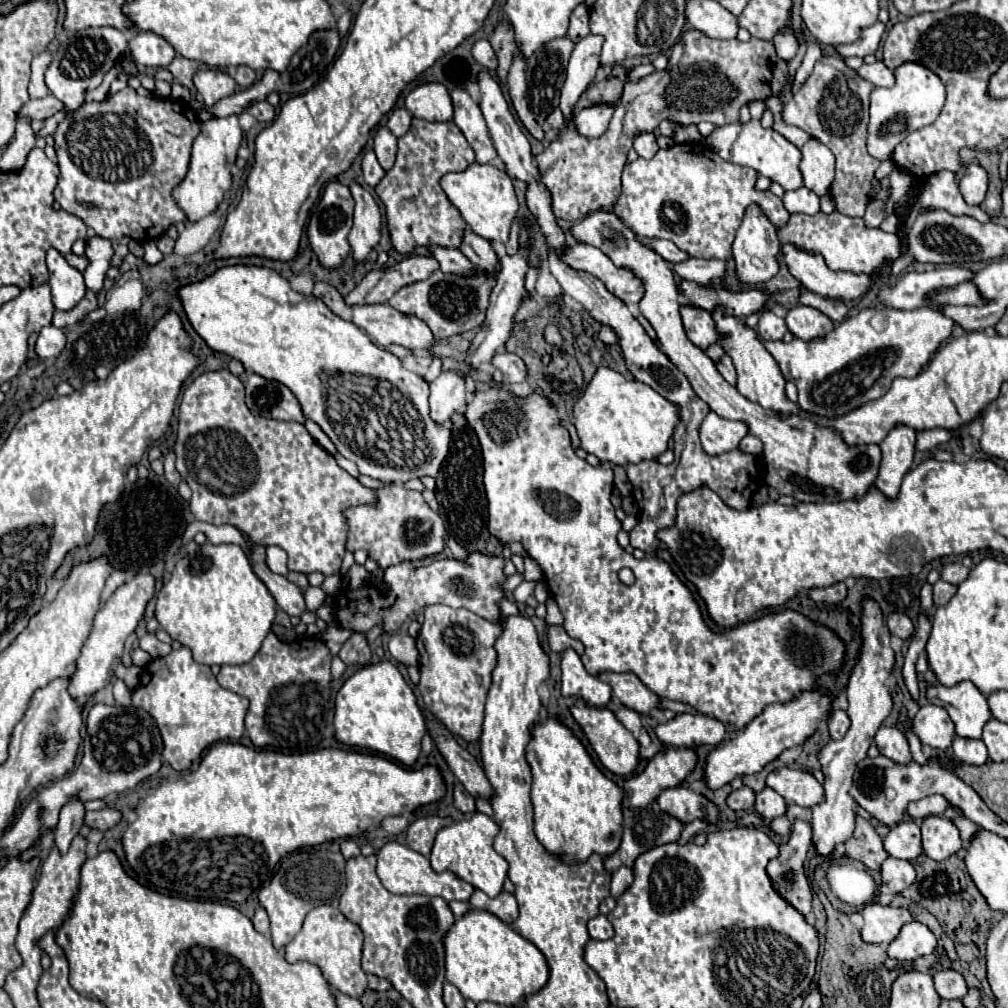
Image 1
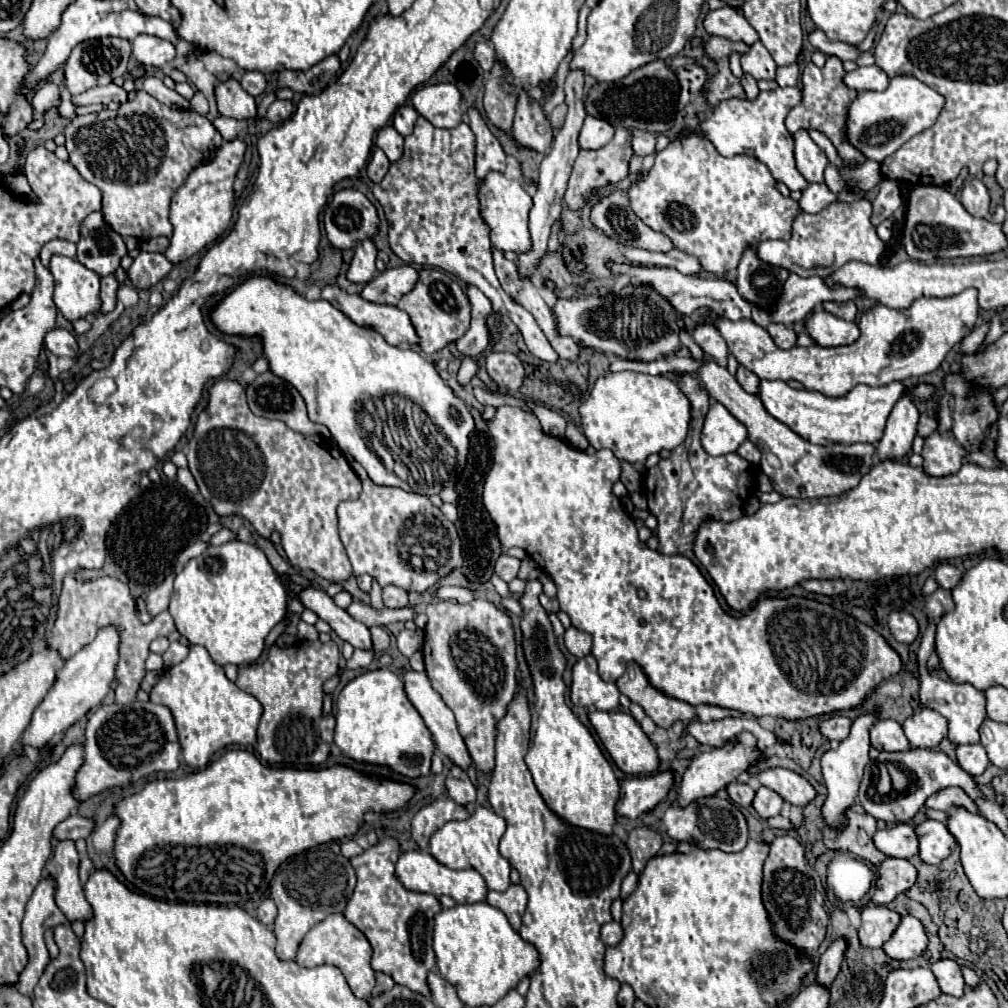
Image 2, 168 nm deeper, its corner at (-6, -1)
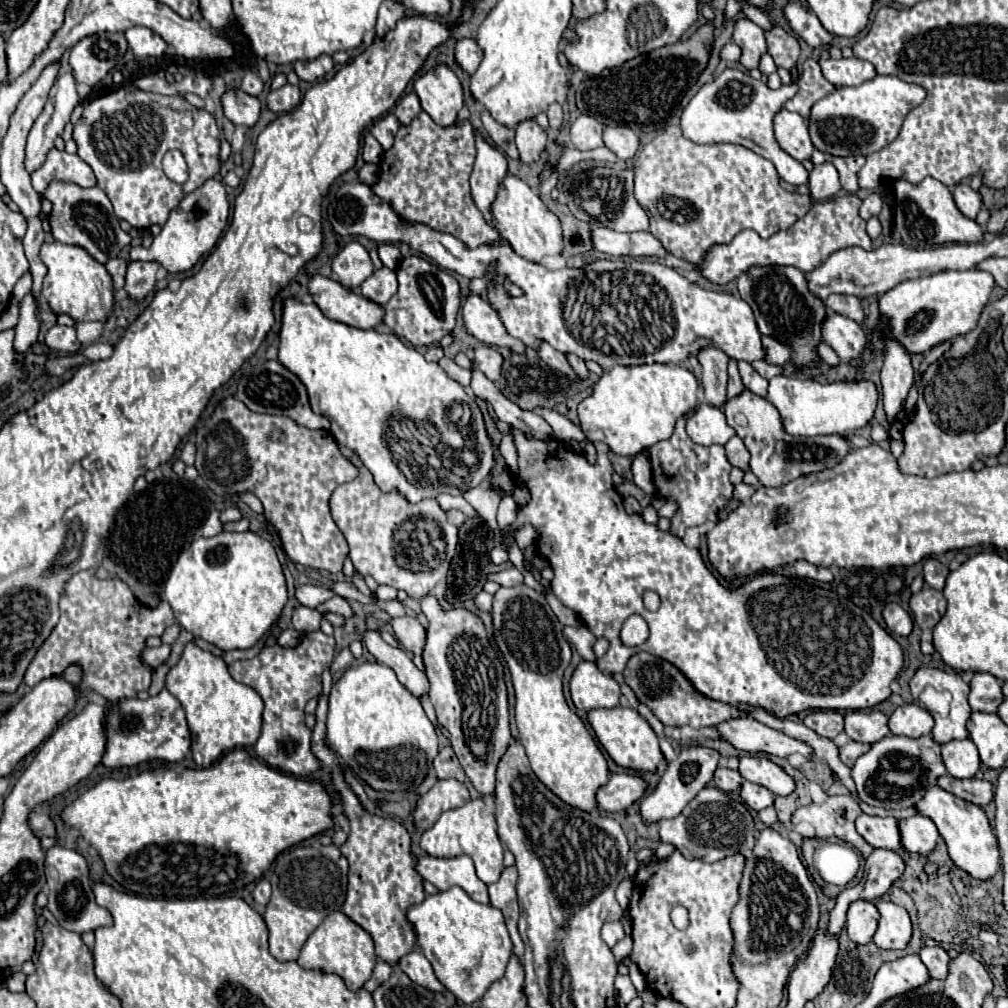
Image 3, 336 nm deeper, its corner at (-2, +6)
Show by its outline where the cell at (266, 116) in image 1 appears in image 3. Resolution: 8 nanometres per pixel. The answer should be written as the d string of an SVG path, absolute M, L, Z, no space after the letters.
M284 85L276 91L270 91L266 97L266 105L274 113L286 113L292 111L300 103L300 89L294 85Z

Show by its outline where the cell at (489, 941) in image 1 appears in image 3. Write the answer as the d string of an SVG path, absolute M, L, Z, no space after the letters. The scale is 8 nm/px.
M452 887L410 907L408 919L414 923L418 947L432 963L436 977L462 1003L480 1001L490 985L504 975L514 945L500 909L476 903L460 887Z

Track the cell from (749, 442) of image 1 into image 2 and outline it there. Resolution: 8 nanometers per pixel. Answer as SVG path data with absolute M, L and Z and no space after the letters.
M750 440L742 442L742 444L740 444L740 448L736 450L736 454L738 454L738 456L742 456L744 460L748 460L750 464L758 464L758 462L760 462L760 450L758 450Z

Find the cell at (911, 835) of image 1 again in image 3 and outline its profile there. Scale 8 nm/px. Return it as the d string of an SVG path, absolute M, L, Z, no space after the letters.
M862 815L856 821L856 829L872 847L882 847L892 851L898 851L902 847L900 827L894 817L882 819L882 817Z

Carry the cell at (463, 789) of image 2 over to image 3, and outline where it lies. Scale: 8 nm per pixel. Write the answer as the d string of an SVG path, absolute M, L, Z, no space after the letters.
M444 747L438 753L438 757L434 759L434 771L436 771L438 779L450 779L452 777L452 779L458 779L462 783L466 781L466 773L460 767L460 763L458 763L452 747Z

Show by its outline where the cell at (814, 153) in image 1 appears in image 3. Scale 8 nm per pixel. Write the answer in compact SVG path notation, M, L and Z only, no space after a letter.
M782 109L774 117L774 133L776 133L778 145L790 157L800 161L808 171L814 167L814 163L810 161L814 145L810 141L808 125L806 125L806 121L798 113L790 113L790 111Z

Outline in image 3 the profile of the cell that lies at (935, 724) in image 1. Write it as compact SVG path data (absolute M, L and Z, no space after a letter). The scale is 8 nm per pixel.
M918 703L902 705L890 715L888 727L894 735L918 739L918 737L930 735L932 727L934 727L934 717L930 717L930 711L922 709L922 705L918 705Z

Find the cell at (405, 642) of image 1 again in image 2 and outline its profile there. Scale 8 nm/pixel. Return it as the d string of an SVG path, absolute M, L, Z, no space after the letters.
M416 628L416 630L402 630L398 636L396 636L396 640L398 640L398 650L406 656L406 658L410 658L414 652L418 652L418 650L422 650L422 646L424 646L424 630L422 628Z

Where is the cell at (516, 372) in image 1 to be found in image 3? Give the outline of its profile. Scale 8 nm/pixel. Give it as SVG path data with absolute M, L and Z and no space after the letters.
M480 345L474 349L472 365L478 367L492 381L498 381L498 377L502 375L502 361L504 361L504 357L498 353L496 347Z

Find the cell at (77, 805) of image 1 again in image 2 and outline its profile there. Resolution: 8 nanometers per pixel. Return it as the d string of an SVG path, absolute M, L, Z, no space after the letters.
M72 840L58 842L52 858L46 862L46 872L56 884L54 892L56 906L64 912L68 922L92 920L92 908L82 892L78 866L80 858Z

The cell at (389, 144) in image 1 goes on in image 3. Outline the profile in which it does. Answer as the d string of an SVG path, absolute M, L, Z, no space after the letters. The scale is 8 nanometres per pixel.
M386 113L384 117L380 117L380 119L372 125L370 133L376 137L376 141L382 145L382 149L390 149L392 143L394 143L394 137L396 137L396 133L398 133L398 127L400 127L398 119L396 119L392 113Z

